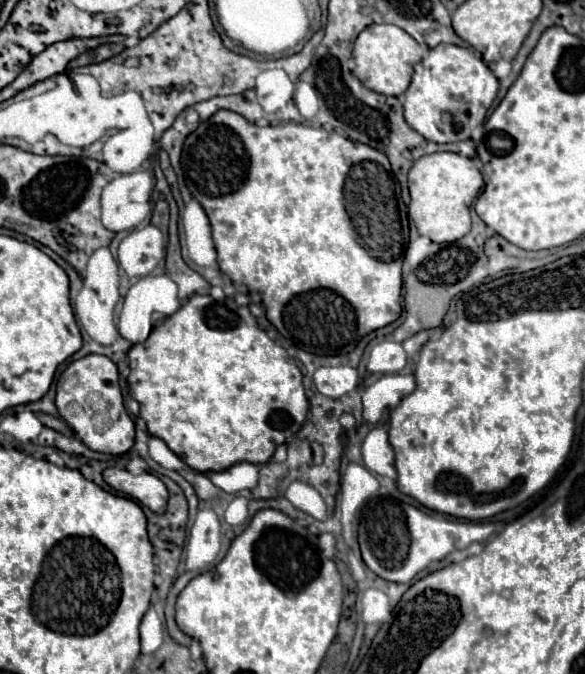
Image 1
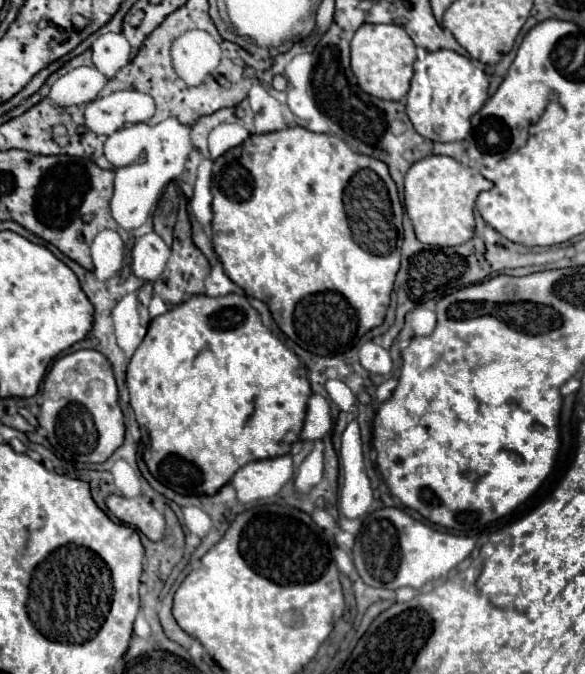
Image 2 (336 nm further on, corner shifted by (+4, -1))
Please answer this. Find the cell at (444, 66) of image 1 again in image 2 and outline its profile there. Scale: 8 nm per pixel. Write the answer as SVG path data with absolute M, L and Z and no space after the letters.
M416 47L415 74L407 94L409 120L421 136L433 142L465 140L471 130L469 118L479 112L483 102L489 98L489 75L485 72L485 66L453 50L428 51Z

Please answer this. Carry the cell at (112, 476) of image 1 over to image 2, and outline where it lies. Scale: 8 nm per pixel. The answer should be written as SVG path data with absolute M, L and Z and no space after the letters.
M109 496L105 500L107 508L113 512L115 518L119 518L123 524L135 526L141 530L151 542L157 542L163 538L165 532L165 518L161 512L153 508L153 504L143 498L125 498L125 496Z

